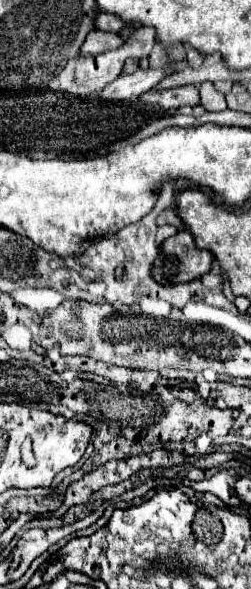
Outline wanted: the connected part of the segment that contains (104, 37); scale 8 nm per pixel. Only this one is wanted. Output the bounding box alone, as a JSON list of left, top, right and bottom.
[81,29,123,55]

